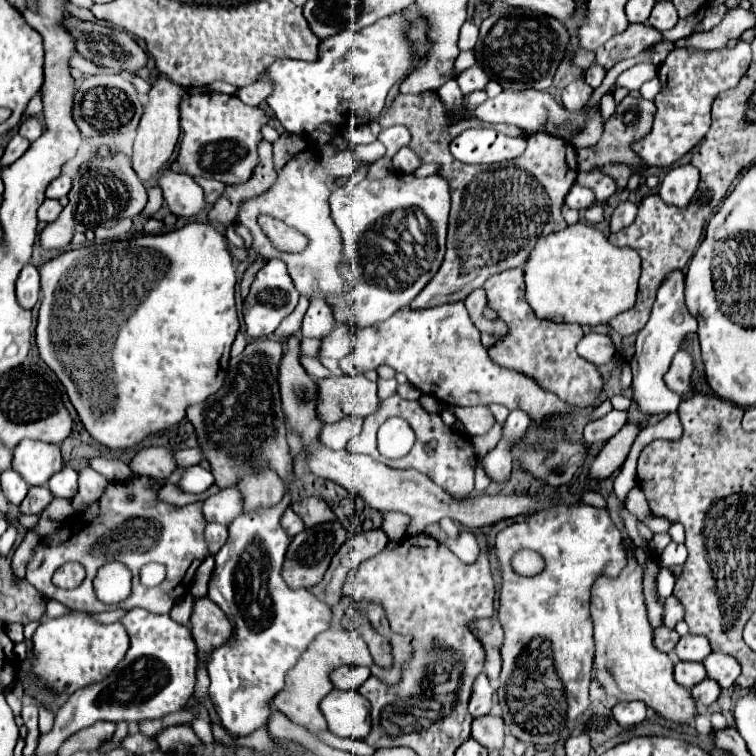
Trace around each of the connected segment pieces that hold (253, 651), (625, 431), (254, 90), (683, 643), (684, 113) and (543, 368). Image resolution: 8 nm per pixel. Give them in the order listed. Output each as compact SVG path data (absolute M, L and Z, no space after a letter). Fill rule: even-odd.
M290 495L268 509L242 513L228 527L228 543L214 557L216 565L208 583L208 597L226 613L234 633L210 655L210 699L222 725L232 735L244 737L268 723L272 697L284 687L284 675L294 667L310 641L328 629L330 607L308 589L288 589L280 577L290 537L280 527L280 517L290 505Z
M628 423L620 429L620 433L616 433L600 451L600 455L594 459L594 463L590 465L590 479L600 481L610 477L612 473L616 473L622 463L626 461L626 453L632 447L632 441L636 439L640 427L636 423Z
M258 79L256 83L238 89L236 95L238 95L238 99L244 101L246 105L250 105L250 107L258 107L258 105L270 95L270 91L272 91L270 85L268 85L266 81L262 81L262 79Z
M684 635L680 637L678 645L674 647L674 653L678 655L680 661L702 661L706 659L712 649L706 637L698 637L698 635Z
M738 41L734 49L718 49L718 51L700 51L700 49L674 49L668 59L658 67L658 79L662 81L662 91L654 97L656 115L652 131L642 139L632 143L632 151L648 165L648 167L668 167L676 163L682 155L686 155L692 147L696 147L710 127L710 105L720 91L726 91L738 83L738 79L746 73L750 65L750 45L746 41Z
M516 267L502 271L484 283L488 307L496 309L500 319L510 329L510 333L500 337L500 341L488 351L492 361L500 367L508 367L522 375L528 375L542 389L558 395L562 401L570 405L582 407L592 403L602 389L602 375L592 363L588 363L576 353L576 343L584 335L582 327L560 327L558 323L536 317L532 307L524 299L522 275L522 269Z

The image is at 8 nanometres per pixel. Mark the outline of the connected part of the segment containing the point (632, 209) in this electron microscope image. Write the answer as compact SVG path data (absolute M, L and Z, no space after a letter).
M624 201L616 207L616 211L612 213L612 219L610 219L610 231L616 233L620 229L624 229L626 225L630 225L634 219L636 219L636 213L638 213L638 205L636 203L630 203L630 201Z

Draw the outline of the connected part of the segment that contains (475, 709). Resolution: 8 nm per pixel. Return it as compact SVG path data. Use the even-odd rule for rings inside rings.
M484 673L478 675L478 679L474 681L474 691L472 691L470 703L468 703L470 715L472 717L488 715L492 709L492 695L494 695L494 689L492 689L488 677Z

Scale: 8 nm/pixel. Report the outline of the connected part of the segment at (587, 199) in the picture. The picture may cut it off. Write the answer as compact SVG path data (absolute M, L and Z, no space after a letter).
M573 186L571 187L568 195L566 196L565 203L570 209L576 209L576 211L584 211L588 209L592 203L594 203L594 193L588 188L576 188L574 191L575 197L573 199Z

